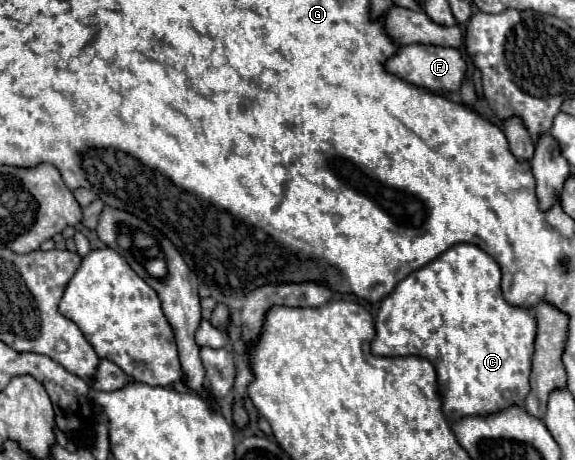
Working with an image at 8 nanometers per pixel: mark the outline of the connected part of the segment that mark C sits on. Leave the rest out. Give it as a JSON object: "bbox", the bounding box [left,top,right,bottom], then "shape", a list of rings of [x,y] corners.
{"bbox":[372,243,536,423],"shape":[[[460,243],[444,251],[428,265],[412,271],[396,289],[382,299],[376,315],[376,339],[372,355],[406,357],[418,355],[428,359],[438,375],[438,387],[444,395],[442,411],[450,423],[472,415],[494,415],[500,409],[522,405],[530,393],[530,361],[534,351],[536,319],[530,309],[512,307],[500,291],[500,267],[480,247]]]}

